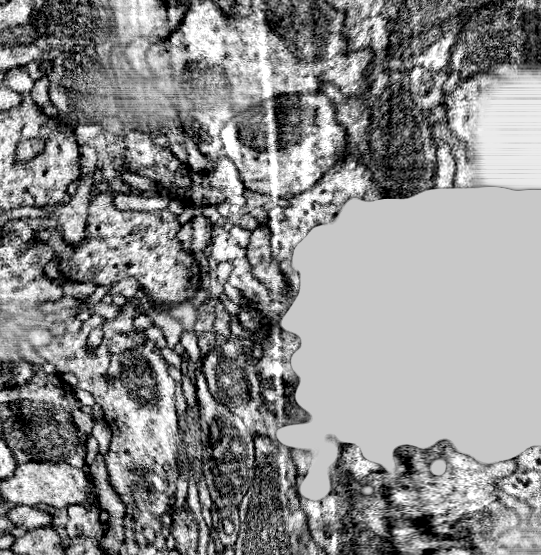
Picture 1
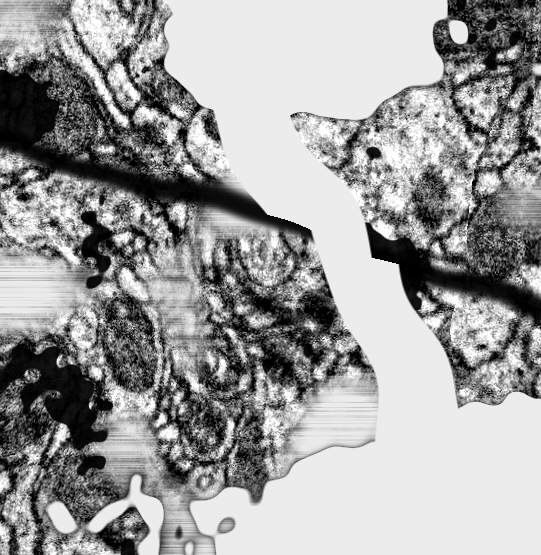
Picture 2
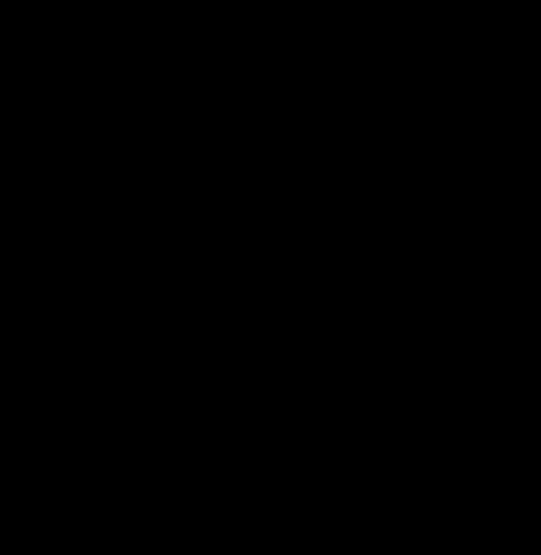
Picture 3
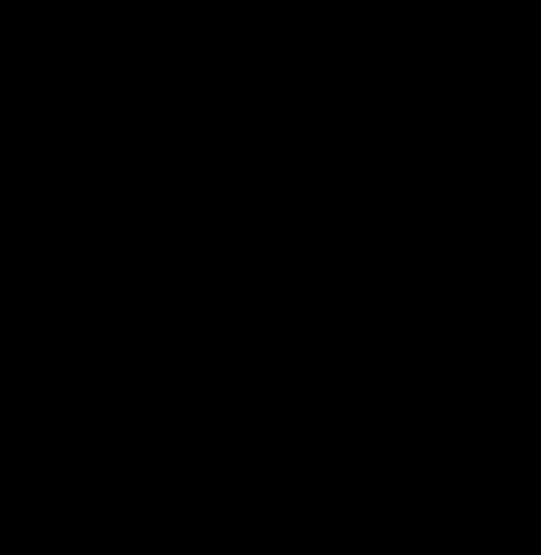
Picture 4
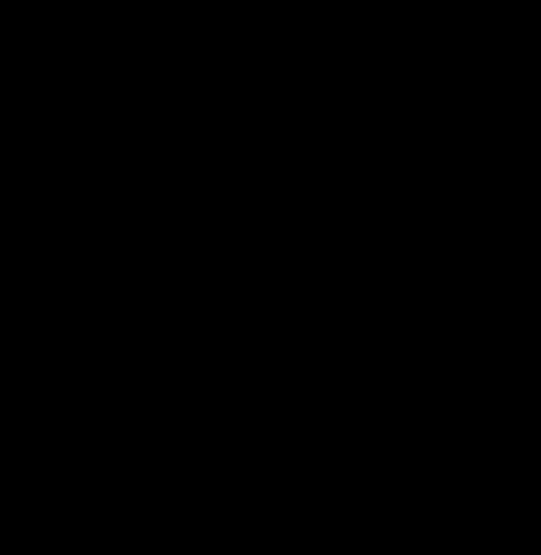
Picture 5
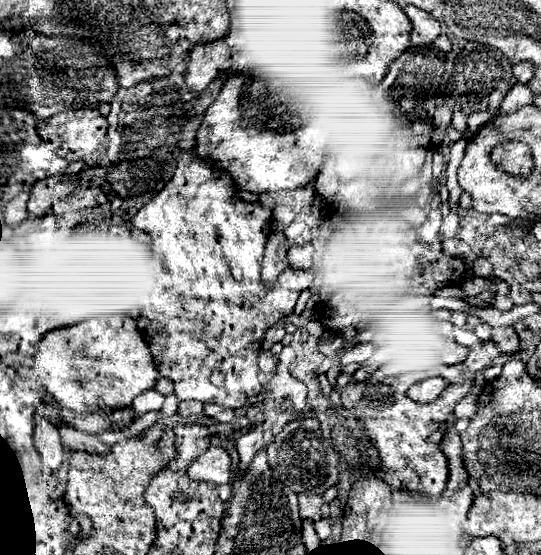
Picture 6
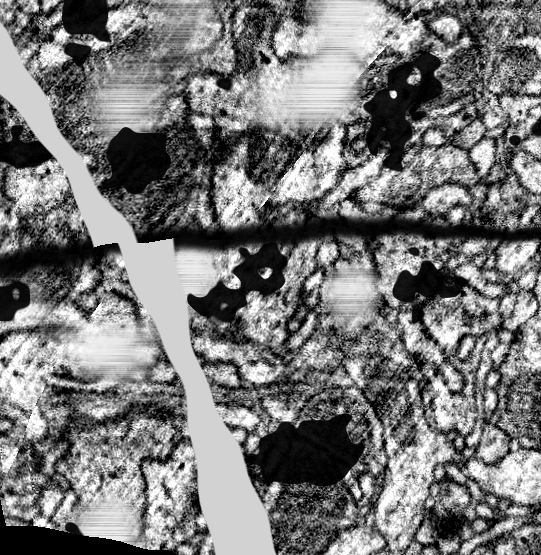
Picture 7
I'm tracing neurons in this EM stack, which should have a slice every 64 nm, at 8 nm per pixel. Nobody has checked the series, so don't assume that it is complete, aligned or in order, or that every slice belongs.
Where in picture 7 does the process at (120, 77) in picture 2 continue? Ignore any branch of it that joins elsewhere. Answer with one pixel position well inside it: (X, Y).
(448, 26)

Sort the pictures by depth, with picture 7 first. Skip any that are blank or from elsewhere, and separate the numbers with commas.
7, 6, 1, 2

